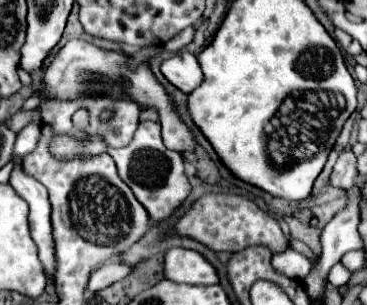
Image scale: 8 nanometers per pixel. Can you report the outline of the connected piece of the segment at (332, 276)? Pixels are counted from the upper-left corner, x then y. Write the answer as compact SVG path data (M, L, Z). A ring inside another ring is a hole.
M335 264L331 270L329 270L329 282L333 284L333 286L343 286L343 284L347 284L347 280L349 280L349 276L351 276L351 272L343 266L343 264Z

